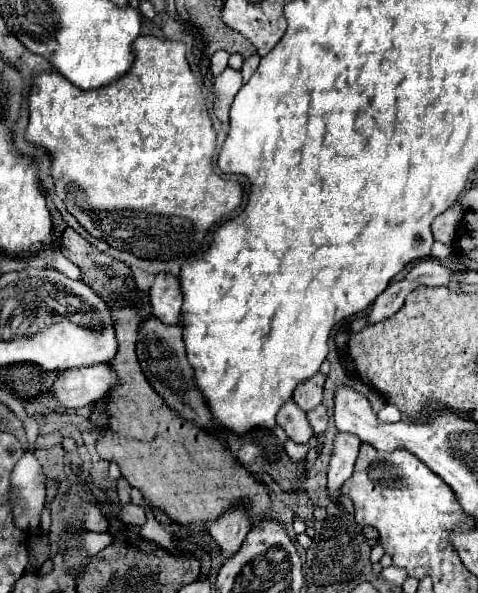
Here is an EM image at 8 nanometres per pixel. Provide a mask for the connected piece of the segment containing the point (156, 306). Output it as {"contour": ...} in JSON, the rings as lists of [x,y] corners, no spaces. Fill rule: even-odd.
{"contour":[[[167,274],[155,276],[155,284],[149,290],[149,300],[153,308],[153,316],[163,324],[179,324],[183,320],[183,292],[179,280]]]}

